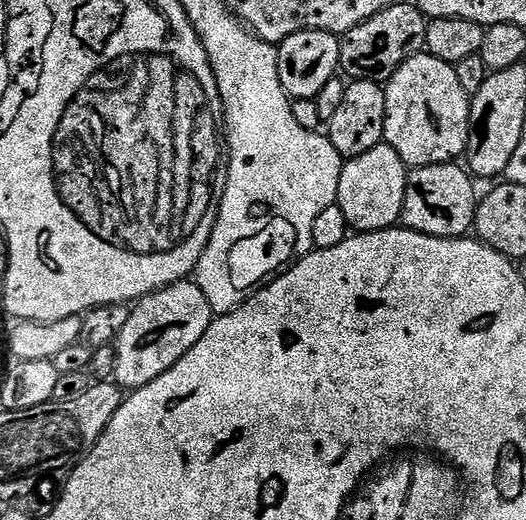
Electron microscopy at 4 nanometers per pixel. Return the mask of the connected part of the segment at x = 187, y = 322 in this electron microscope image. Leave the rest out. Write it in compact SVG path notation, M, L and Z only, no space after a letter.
M195 281L172 283L138 299L132 304L127 325L123 325L123 333L119 333L115 344L117 364L113 367L112 378L117 386L136 389L167 373L167 369L207 333L214 318L215 312Z

